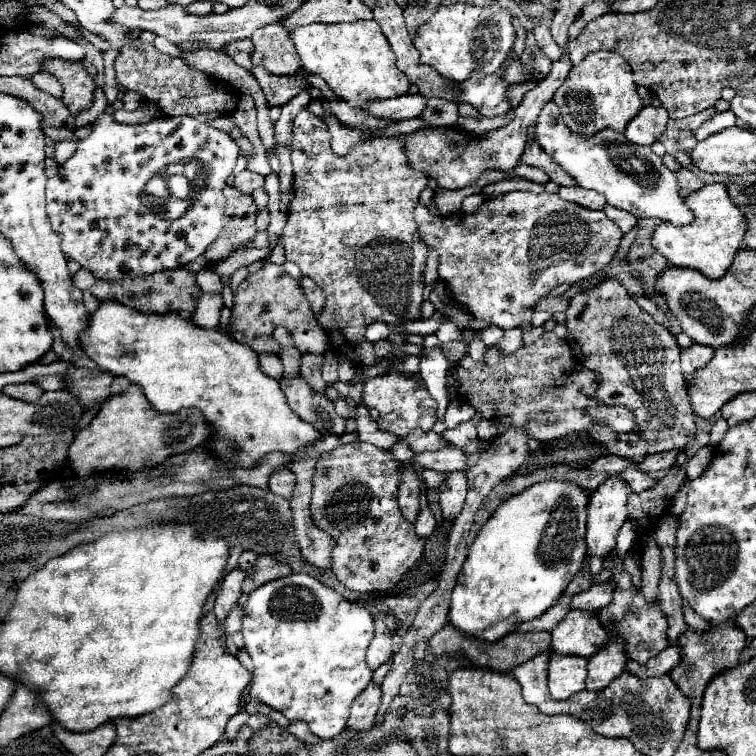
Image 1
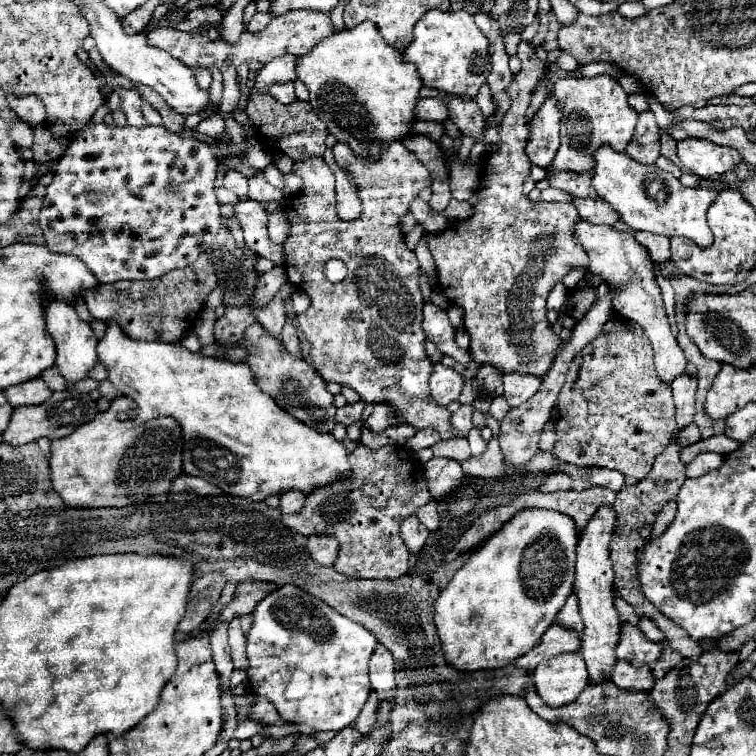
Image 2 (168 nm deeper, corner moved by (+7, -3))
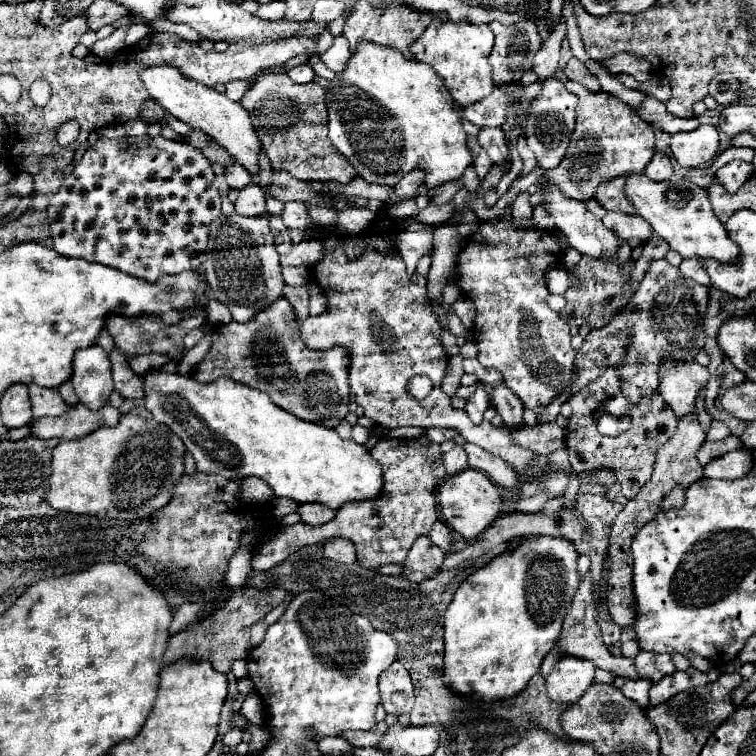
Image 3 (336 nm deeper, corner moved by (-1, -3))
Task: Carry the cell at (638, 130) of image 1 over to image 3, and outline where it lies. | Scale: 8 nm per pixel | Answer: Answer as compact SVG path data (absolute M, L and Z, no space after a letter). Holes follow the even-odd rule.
M657 151L653 155L653 159L649 161L649 165L645 167L645 175L649 175L649 179L653 179L653 181L665 181L671 177L671 173L673 173L671 159L661 151Z

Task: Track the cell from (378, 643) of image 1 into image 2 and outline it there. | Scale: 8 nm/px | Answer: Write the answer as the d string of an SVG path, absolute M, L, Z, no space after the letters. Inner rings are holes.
M379 645L369 661L369 677L371 677L371 689L377 693L379 701L389 701L389 705L395 705L397 697L397 683L395 683L395 661L391 653Z

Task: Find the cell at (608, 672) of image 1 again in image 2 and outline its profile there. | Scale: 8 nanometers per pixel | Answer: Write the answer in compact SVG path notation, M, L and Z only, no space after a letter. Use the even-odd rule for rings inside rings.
M601 507L595 517L589 521L587 529L577 543L577 567L575 567L575 593L579 597L579 613L583 617L583 659L593 683L603 683L609 679L615 667L615 647L619 643L619 615L613 605L613 565L609 559L609 541L615 527L615 511Z

